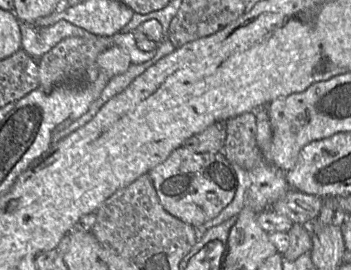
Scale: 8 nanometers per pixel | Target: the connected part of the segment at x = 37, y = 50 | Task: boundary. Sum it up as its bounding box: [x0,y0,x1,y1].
[19,20,96,60]

